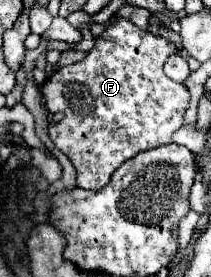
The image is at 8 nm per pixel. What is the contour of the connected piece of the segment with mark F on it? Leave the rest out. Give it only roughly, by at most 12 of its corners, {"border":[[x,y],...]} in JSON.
{"border":[[115,21],[43,83],[55,147],[101,189],[171,143],[179,51]]}

